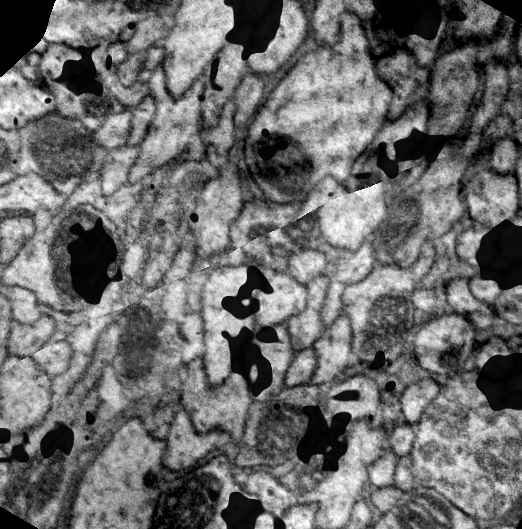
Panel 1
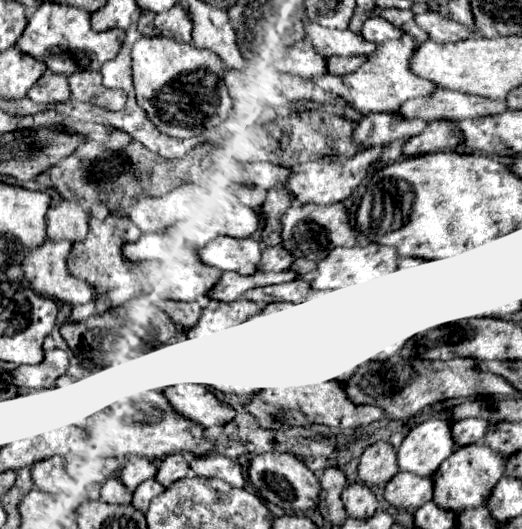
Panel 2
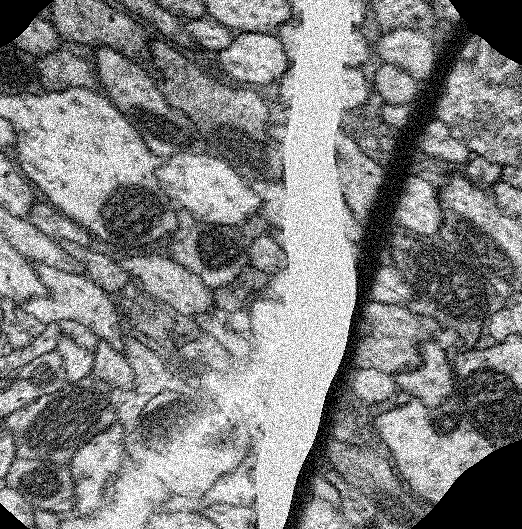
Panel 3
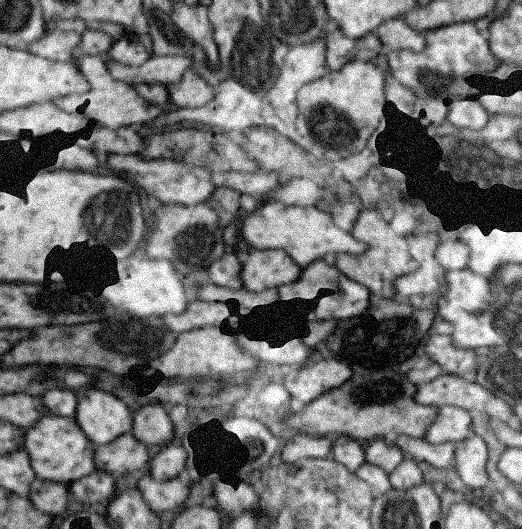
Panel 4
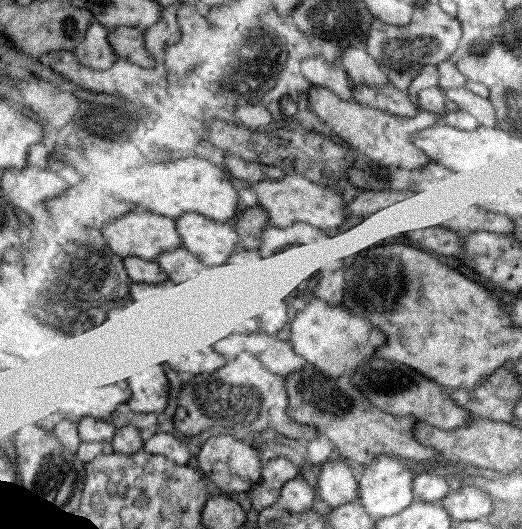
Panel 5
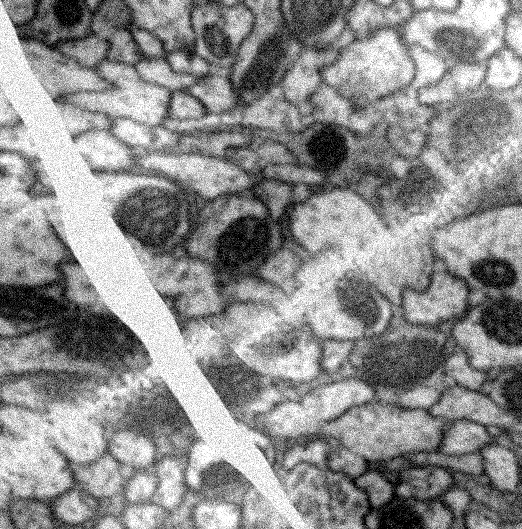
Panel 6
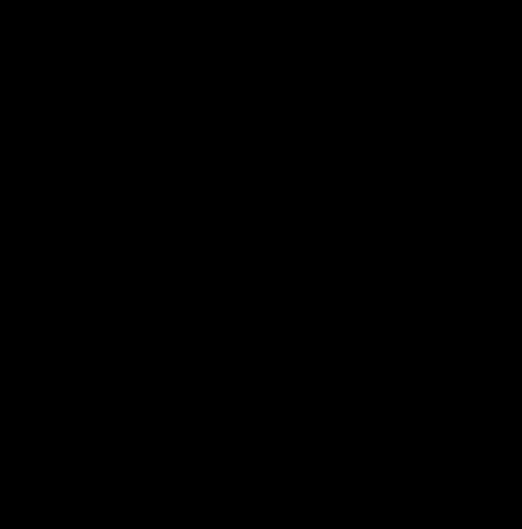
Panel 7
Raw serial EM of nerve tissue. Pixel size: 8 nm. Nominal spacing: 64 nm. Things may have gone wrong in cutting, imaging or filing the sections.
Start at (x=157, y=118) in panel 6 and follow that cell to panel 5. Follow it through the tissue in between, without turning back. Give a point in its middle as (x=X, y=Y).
(x=385, y=139)

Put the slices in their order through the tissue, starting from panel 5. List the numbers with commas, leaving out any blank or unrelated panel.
5, 1, 3, 2, 4, 6

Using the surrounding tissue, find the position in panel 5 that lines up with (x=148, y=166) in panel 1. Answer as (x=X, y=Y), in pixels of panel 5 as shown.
(x=345, y=118)

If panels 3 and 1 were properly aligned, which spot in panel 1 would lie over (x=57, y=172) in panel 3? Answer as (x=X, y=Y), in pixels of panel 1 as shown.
(x=303, y=80)

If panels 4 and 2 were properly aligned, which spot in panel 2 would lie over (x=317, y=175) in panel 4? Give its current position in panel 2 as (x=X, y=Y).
(x=179, y=177)

